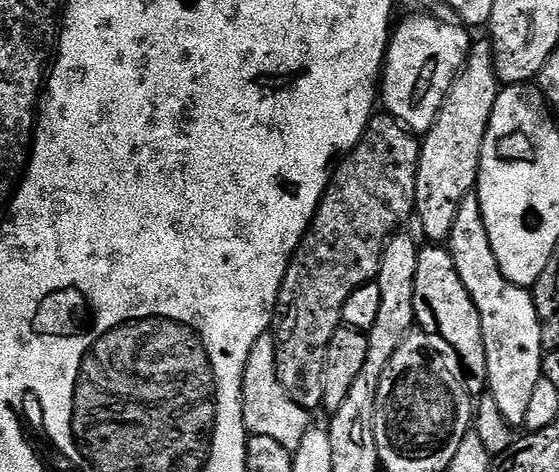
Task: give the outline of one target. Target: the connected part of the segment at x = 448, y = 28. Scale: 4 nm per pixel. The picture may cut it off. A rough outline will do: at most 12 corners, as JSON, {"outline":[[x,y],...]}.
{"outline":[[410,16],[380,77],[385,111],[433,126],[470,52],[461,23]]}

